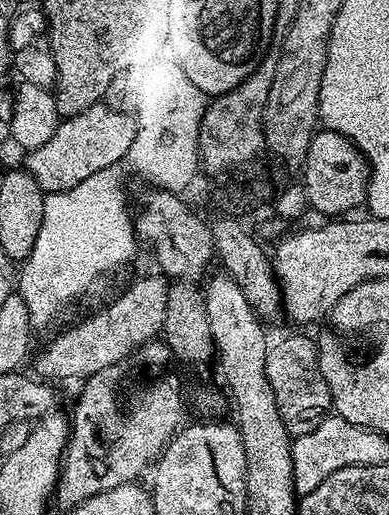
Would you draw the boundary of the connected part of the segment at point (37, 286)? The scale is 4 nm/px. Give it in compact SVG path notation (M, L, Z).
M108 168L83 178L71 190L46 195L39 238L19 268L19 294L27 302L34 325L47 323L68 300L87 291L100 272L127 263L139 245L134 221L131 216L129 220L125 205L125 192L115 173Z

